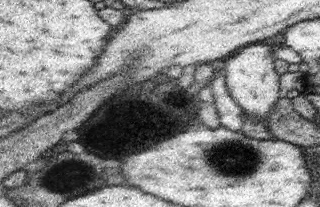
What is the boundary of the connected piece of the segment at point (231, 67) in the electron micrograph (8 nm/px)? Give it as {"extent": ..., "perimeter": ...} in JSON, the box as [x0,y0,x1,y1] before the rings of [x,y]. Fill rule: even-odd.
{"extent":[225,43,282,126],"perimeter":[[[262,43],[247,45],[225,61],[228,85],[248,116],[257,116],[270,126],[270,116],[282,99],[282,76],[277,68],[276,46]]]}

